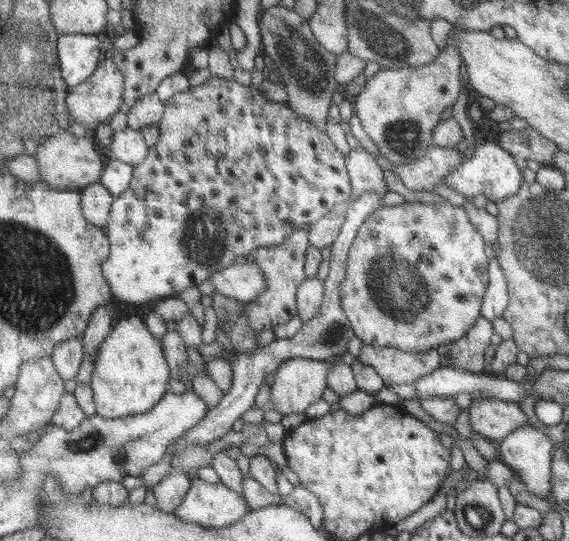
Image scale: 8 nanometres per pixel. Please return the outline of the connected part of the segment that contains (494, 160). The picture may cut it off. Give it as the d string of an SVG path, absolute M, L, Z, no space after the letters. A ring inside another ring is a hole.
M493 142L475 144L472 151L465 157L464 161L456 169L453 169L440 181L440 184L452 186L452 189L464 194L466 197L474 198L476 195L485 195L488 201L510 199L510 196L518 195L520 183L522 183L522 172L514 157L500 145Z

